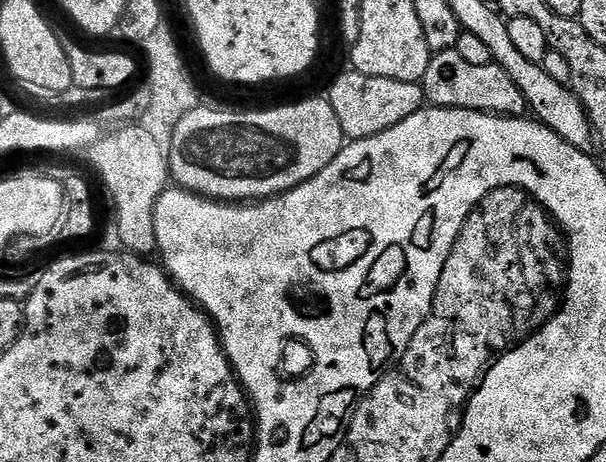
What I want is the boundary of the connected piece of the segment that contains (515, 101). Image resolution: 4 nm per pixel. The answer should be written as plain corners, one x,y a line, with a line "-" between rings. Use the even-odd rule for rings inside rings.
456,48
433,53
422,84
425,102
437,109
469,109
501,117
522,117
529,112
522,91
518,91
514,79
506,75
501,65
493,63
481,67
466,63
466,59
458,55

